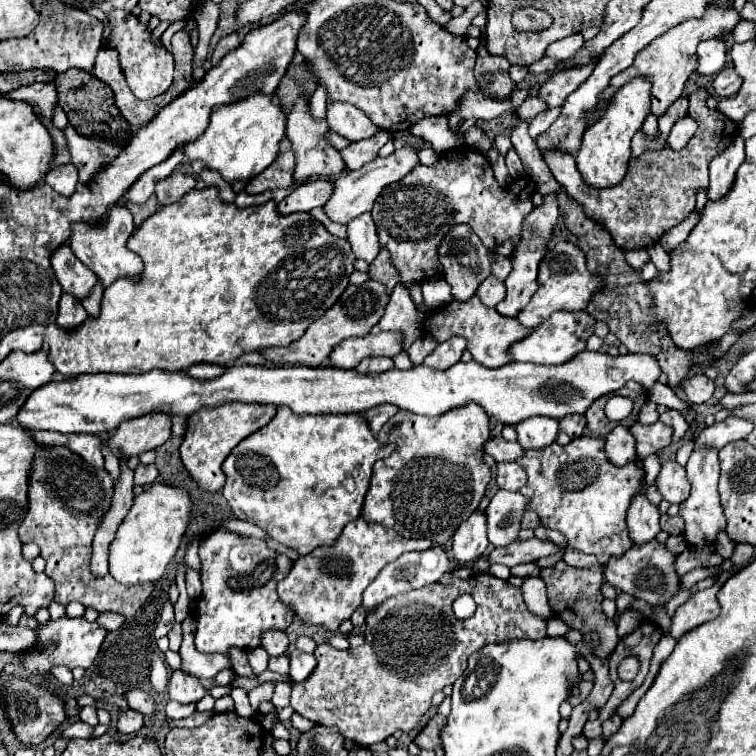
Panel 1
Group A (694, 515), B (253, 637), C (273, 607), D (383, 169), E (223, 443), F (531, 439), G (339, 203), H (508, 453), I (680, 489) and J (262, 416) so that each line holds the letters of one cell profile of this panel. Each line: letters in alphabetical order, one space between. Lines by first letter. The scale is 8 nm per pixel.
A
B C
D G
E J
F
H
I

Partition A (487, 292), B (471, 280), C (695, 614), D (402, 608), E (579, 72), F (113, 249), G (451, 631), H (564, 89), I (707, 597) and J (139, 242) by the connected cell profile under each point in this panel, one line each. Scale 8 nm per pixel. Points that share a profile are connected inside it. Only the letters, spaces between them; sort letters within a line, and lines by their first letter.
A
B
C I
D G
E H
F
J

